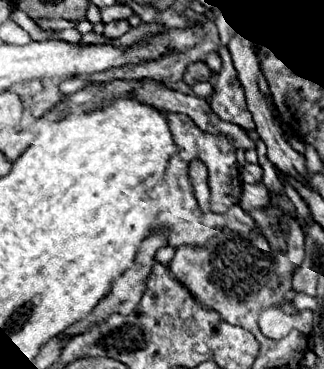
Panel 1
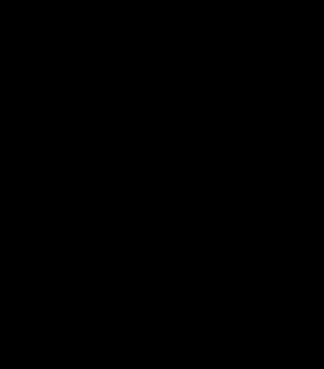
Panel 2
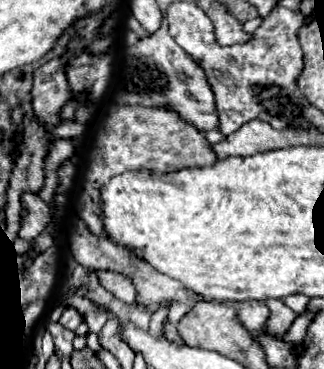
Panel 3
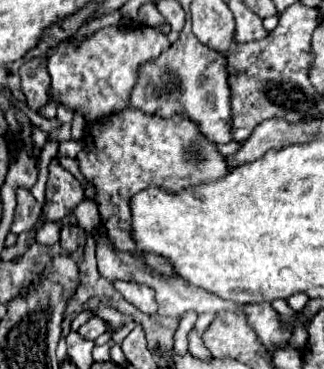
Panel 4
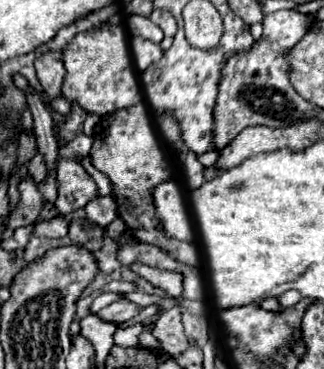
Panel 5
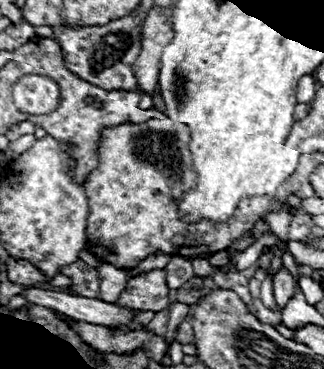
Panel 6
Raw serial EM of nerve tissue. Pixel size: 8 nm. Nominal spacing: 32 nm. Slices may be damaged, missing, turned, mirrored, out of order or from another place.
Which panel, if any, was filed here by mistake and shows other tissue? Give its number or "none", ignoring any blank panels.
none

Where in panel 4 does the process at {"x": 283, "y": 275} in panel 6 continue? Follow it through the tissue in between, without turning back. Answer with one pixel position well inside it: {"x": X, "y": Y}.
{"x": 93, "y": 329}

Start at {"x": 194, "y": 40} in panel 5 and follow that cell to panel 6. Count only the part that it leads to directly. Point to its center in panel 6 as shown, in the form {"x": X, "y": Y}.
{"x": 37, "y": 94}

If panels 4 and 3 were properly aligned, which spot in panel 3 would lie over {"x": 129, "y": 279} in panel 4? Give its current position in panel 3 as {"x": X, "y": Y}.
{"x": 107, "y": 266}

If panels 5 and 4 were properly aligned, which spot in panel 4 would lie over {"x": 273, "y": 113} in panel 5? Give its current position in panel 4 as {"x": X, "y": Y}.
{"x": 288, "y": 106}

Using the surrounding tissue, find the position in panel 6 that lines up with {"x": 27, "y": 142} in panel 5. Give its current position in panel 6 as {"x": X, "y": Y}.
{"x": 83, "y": 328}

